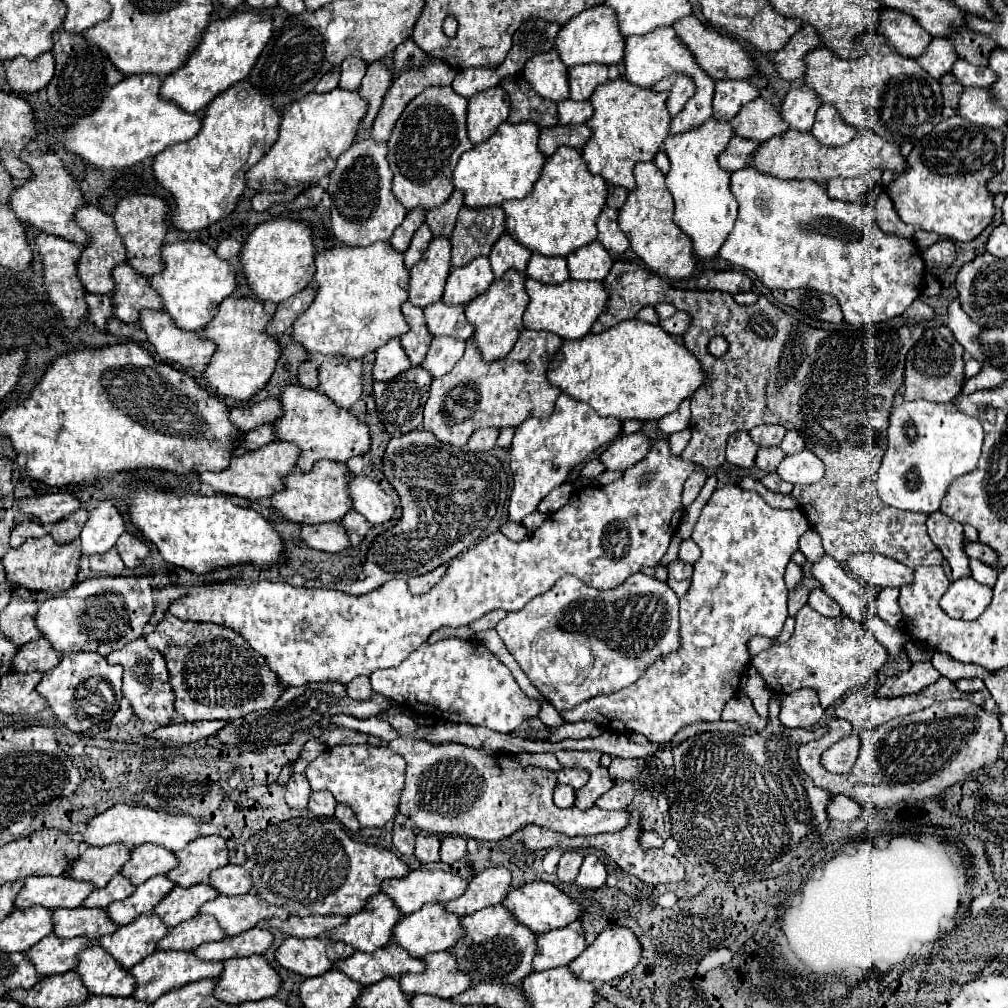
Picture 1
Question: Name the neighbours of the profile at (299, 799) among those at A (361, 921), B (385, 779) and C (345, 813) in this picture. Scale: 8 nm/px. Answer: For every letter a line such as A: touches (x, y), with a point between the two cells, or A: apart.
A: apart
B: touches (308, 781)
C: apart

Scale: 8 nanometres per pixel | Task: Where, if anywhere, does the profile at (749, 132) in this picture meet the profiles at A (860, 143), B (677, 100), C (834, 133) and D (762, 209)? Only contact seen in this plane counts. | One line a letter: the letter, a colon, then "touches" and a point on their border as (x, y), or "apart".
A: touches (774, 136)
B: apart
C: apart
D: apart

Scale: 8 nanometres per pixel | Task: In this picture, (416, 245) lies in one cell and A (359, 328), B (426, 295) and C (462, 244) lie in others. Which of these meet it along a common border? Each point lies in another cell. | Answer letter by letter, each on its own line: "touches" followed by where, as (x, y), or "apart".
A: touches (404, 262)
B: touches (422, 254)
C: apart

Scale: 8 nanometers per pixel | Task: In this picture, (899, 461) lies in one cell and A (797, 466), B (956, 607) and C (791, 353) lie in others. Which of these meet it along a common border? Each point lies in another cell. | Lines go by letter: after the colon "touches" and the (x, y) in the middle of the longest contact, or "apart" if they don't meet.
A: apart
B: apart
C: touches (878, 470)

